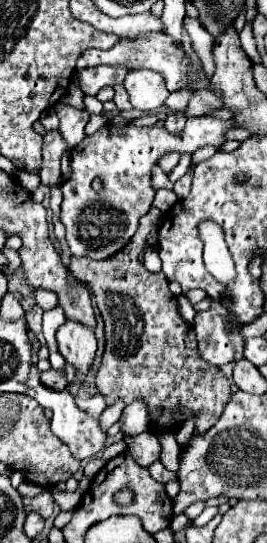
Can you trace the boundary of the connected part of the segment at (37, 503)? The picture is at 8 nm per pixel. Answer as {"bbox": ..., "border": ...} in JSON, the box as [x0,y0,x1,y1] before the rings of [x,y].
{"bbox":[24,490,54,518],"border":[[[44,490],[36,498],[24,498],[24,506],[26,506],[26,512],[36,510],[40,516],[48,518],[52,514],[52,508],[54,508],[54,498],[52,498],[50,490]]]}

